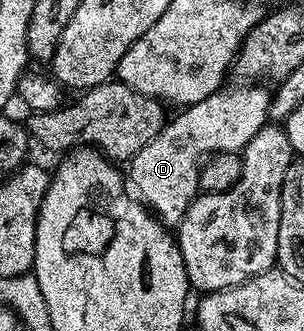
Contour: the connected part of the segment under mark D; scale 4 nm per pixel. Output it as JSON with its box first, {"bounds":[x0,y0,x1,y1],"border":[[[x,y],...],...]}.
{"bounds":[129,85,271,225],"border":[[[239,85],[220,90],[218,93],[205,97],[205,101],[197,101],[189,107],[182,108],[179,116],[172,118],[163,131],[149,145],[145,145],[129,161],[129,187],[144,207],[158,215],[167,225],[178,225],[185,217],[189,205],[196,195],[200,194],[199,172],[201,164],[208,157],[219,154],[220,151],[238,151],[243,148],[262,127],[268,126],[269,107],[271,105],[270,90],[263,85]]]}

